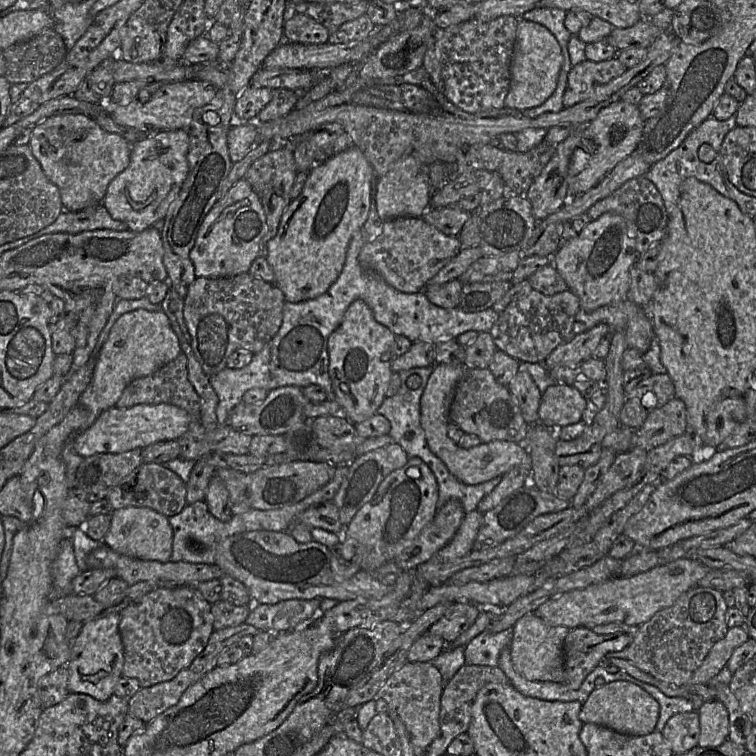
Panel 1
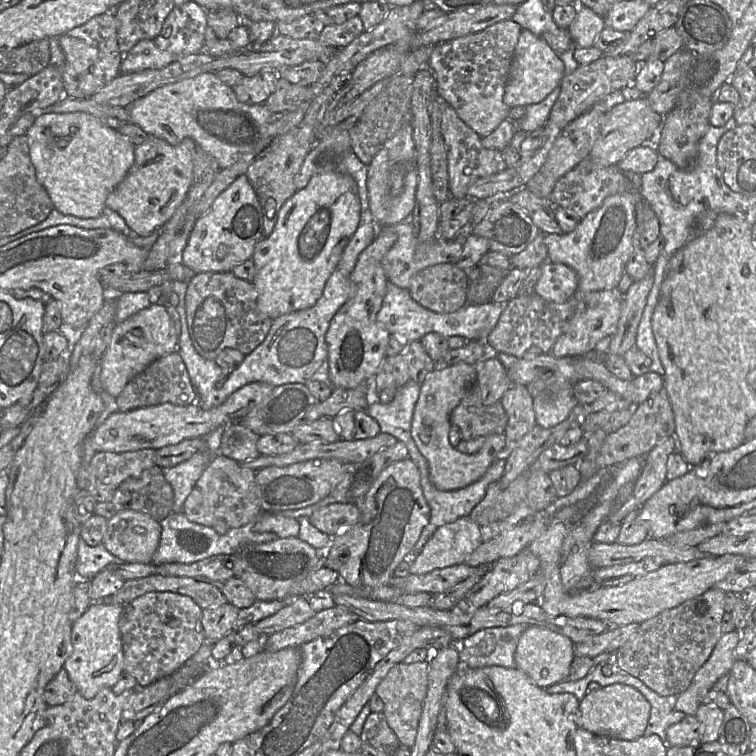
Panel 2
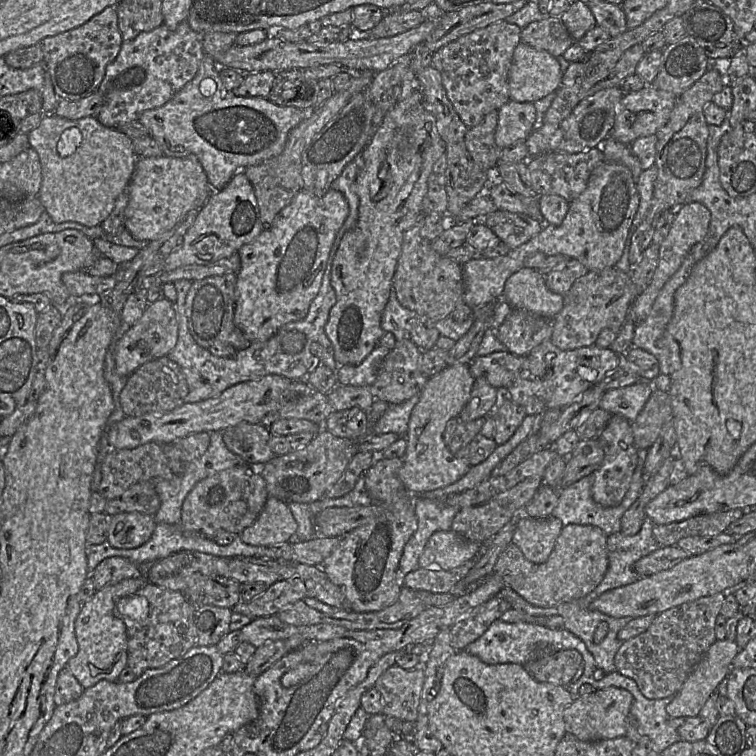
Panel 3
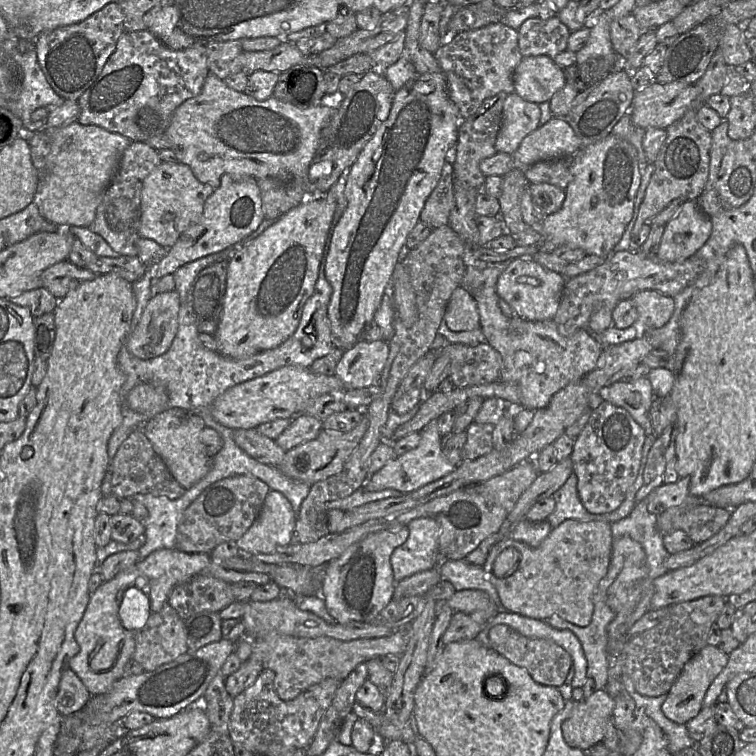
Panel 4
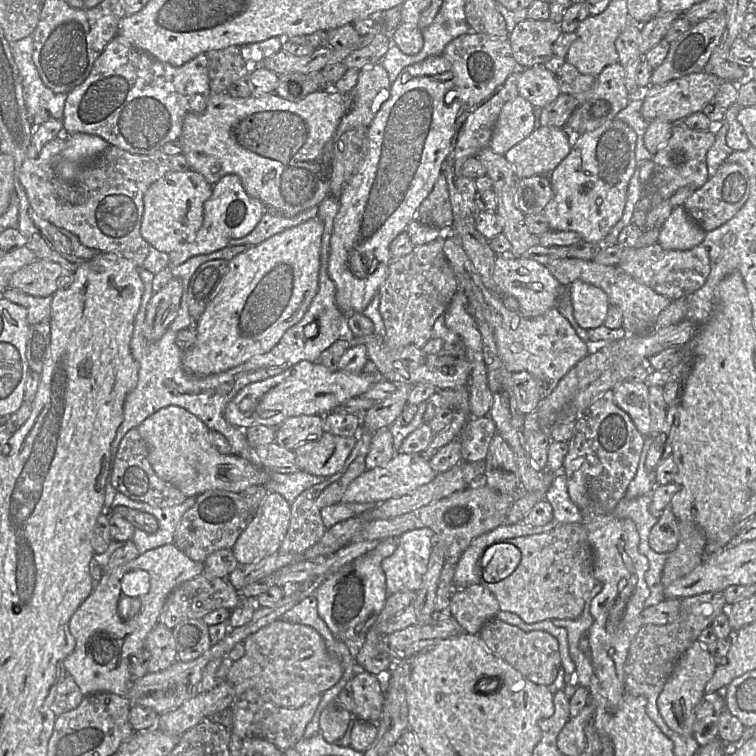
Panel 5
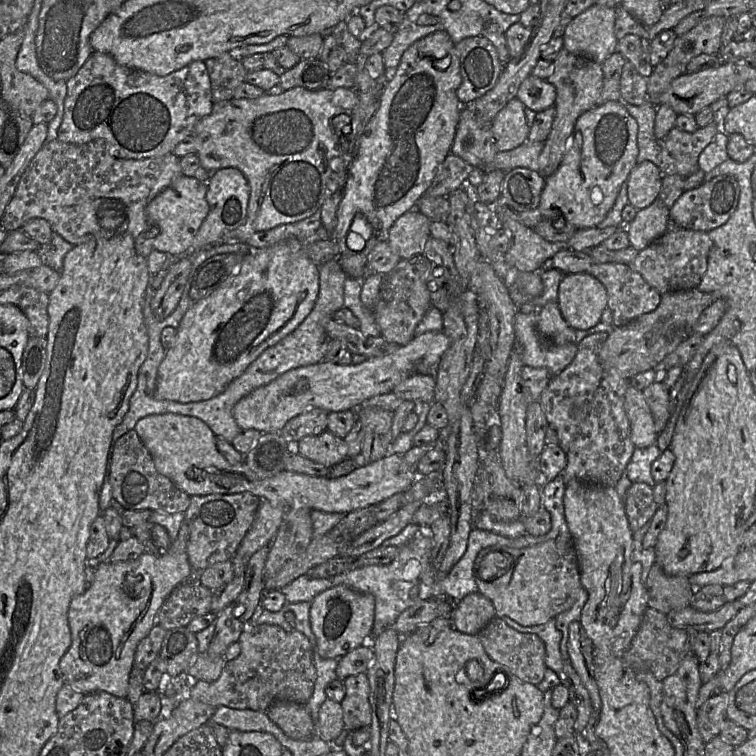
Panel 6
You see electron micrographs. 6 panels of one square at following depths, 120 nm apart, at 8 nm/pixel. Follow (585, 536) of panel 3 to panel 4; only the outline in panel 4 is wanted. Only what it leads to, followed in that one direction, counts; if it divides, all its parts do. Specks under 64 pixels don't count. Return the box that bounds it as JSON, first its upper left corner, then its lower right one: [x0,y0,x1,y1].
[483,519,611,626]

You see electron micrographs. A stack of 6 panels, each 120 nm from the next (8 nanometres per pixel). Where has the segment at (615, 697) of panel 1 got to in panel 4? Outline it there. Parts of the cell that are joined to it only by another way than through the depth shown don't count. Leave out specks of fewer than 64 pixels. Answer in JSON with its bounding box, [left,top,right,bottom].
[562,689,615,751]

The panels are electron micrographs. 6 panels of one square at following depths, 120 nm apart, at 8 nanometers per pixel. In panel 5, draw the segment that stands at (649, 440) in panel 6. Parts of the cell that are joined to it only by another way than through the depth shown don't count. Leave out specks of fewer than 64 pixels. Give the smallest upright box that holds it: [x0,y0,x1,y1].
[613,380,651,437]

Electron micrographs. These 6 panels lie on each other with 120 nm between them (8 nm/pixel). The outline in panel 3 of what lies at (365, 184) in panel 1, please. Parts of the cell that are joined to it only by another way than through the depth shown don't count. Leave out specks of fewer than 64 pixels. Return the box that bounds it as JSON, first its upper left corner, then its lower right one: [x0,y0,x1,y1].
[234,188,349,341]

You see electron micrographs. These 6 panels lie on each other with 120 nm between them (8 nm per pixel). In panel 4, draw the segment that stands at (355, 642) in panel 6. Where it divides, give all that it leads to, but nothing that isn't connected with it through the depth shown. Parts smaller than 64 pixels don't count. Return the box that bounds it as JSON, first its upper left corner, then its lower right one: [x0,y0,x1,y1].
[322,525,408,623]

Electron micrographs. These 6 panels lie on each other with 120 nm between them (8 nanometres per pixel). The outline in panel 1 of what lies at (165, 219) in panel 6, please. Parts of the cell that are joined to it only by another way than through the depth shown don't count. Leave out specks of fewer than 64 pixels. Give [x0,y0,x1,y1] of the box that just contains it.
[102,130,190,232]

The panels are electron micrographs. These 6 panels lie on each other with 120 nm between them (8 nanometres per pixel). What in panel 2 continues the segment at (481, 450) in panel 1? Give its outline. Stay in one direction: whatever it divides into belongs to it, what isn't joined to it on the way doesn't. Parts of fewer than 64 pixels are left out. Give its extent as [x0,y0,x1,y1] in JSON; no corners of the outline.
[411,363,506,491]

